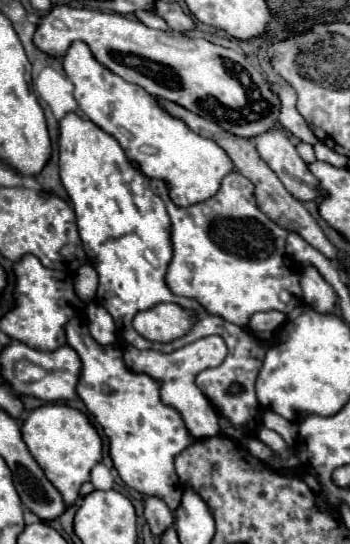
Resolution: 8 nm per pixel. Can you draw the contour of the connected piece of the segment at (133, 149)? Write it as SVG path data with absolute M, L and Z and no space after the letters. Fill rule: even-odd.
M75 41L67 55L63 57L63 69L69 81L75 85L75 101L79 109L101 129L113 135L125 149L127 157L141 165L141 171L151 179L161 179L169 187L171 201L179 207L189 207L193 203L205 201L217 193L221 181L233 171L233 161L215 141L205 139L191 131L183 119L173 117L165 107L149 97L145 89L133 85L115 73L109 73L101 63L93 59L89 47ZM143 145L157 149L157 155L147 155L141 151Z

